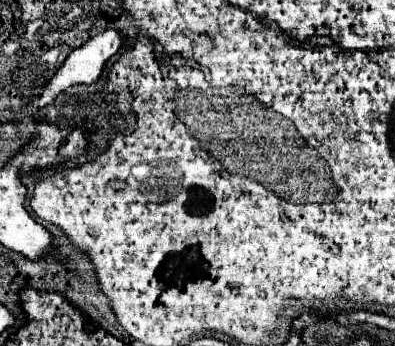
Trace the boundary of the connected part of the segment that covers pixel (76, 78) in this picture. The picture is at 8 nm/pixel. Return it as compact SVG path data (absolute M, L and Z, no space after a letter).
M107 29L107 31L103 31L103 33L95 35L95 37L91 37L83 47L75 49L75 51L65 59L63 67L55 73L55 77L51 79L51 83L45 87L43 95L35 97L35 99L27 105L27 111L33 113L33 115L37 115L39 109L43 109L43 107L49 105L53 99L57 99L57 97L61 95L61 91L69 89L69 87L73 87L73 85L90 86L95 84L101 77L103 67L105 67L105 55L115 55L115 53L119 51L121 43L123 43L123 39L121 39L119 31L115 31L115 29Z

